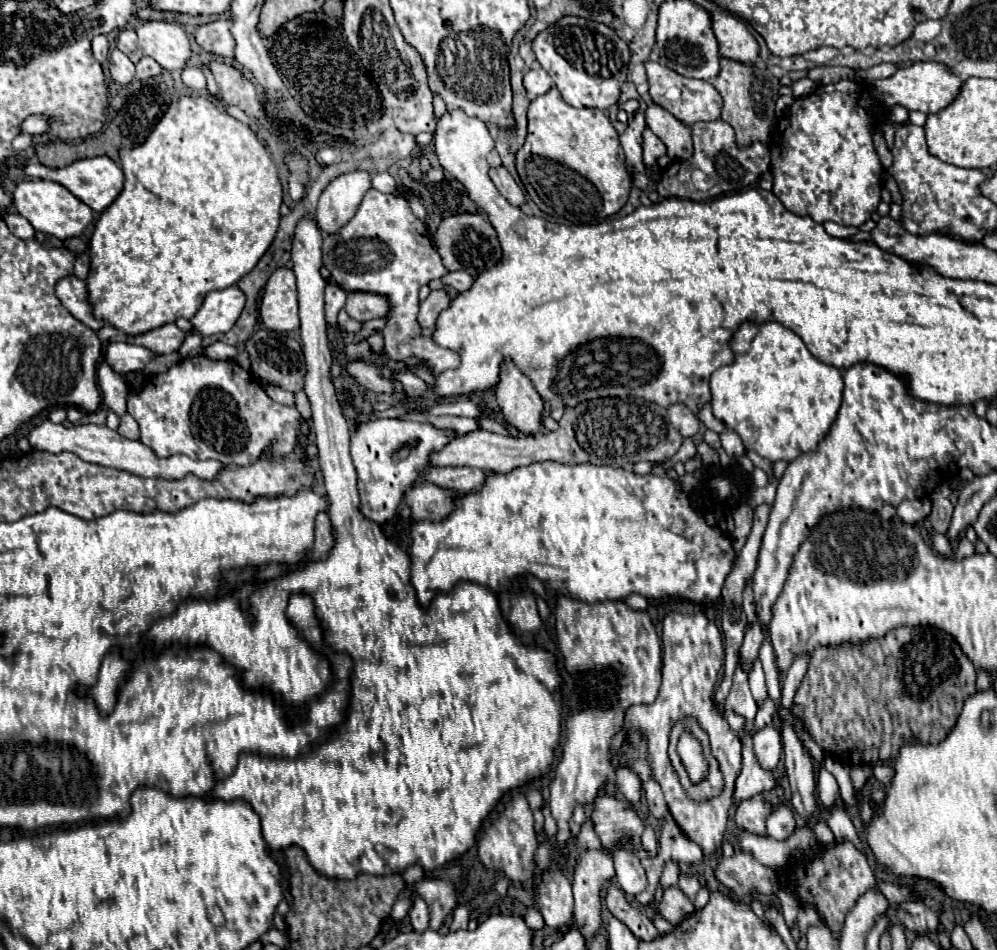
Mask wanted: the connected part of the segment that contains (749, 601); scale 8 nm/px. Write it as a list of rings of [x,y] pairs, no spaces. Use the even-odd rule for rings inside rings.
[[[751,579],[747,580],[742,596],[743,596],[742,608],[746,613],[747,623],[752,623],[756,618],[756,614],[755,614],[754,597],[753,597]]]

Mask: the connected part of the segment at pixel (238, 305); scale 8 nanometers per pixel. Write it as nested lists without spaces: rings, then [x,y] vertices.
[[[224,288],[210,292],[204,298],[202,308],[190,318],[192,328],[186,330],[188,334],[200,334],[200,336],[212,336],[218,332],[228,332],[234,322],[238,320],[242,308],[244,308],[244,294],[240,288]]]

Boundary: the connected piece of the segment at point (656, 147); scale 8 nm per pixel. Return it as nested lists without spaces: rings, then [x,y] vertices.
[[[644,130],[642,134],[642,148],[644,148],[644,164],[652,166],[656,164],[656,160],[666,154],[666,146],[662,144],[662,140],[652,132],[652,130]]]

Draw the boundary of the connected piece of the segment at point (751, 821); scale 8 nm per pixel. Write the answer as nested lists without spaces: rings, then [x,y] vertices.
[[[774,788],[770,794],[762,794],[762,796],[754,796],[750,800],[744,800],[738,804],[736,808],[736,826],[752,832],[752,834],[766,834],[766,826],[764,820],[766,816],[782,802],[782,788]]]

